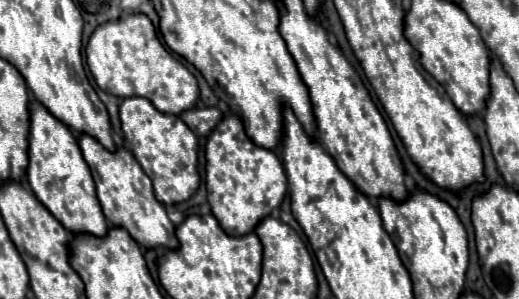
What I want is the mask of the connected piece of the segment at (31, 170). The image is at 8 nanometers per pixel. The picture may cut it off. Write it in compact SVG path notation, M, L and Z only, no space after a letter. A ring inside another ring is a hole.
M42 104L30 106L30 164L26 170L28 186L34 196L50 210L50 214L72 234L92 234L104 238L108 234L108 222L102 214L96 198L96 186L86 160L82 158L76 136L70 128L64 128Z

